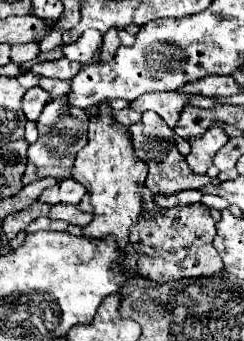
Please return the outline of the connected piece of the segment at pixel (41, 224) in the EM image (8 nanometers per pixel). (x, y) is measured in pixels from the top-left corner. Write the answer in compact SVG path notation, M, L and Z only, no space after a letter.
M38 218L34 222L30 222L24 232L36 232L36 230L66 230L68 228L68 222L54 222L50 218Z

